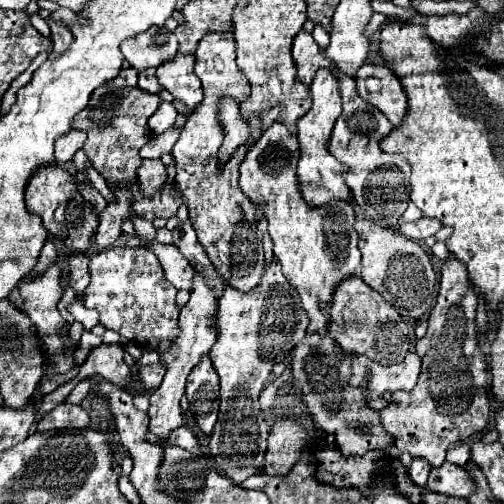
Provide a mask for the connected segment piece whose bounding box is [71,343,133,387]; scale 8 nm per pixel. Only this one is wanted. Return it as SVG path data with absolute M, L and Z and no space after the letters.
M113 343L113 345L101 345L97 349L91 351L91 355L87 357L87 361L81 365L79 375L71 381L71 385L75 387L75 383L91 377L91 375L101 375L105 377L109 383L113 385L127 385L133 379L133 371L129 365L123 363L123 347Z

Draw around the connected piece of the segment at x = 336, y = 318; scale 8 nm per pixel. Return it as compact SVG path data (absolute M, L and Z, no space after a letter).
M359 277L345 279L335 289L335 299L331 301L331 307L327 307L327 315L331 317L329 335L347 353L365 355L383 365L401 363L409 353L411 329L407 325L401 327L401 315L395 307L389 305L375 289L367 287Z

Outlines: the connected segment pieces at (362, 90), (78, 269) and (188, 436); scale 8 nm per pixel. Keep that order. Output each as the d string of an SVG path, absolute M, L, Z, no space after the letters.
M363 65L355 79L359 97L375 105L393 123L393 127L399 127L407 113L407 95L393 69L385 65Z
M71 255L69 263L67 263L67 283L75 291L77 297L85 291L85 287L89 283L87 263L89 263L89 255Z
M180 427L171 432L166 444L179 446L189 452L197 452L202 454L198 439L193 435L188 427Z

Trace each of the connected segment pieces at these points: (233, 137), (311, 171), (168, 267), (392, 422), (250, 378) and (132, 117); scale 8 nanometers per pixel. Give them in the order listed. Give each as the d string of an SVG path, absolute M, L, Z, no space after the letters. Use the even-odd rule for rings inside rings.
M223 97L219 103L221 103L219 123L225 131L225 139L219 149L219 163L225 165L241 145L251 147L251 143L249 143L251 129L245 121L239 119L239 103L233 97Z
M321 69L317 71L313 83L311 83L311 95L313 95L313 107L299 119L297 123L297 131L299 131L299 149L301 149L301 157L299 157L299 165L297 165L297 177L299 177L299 187L301 187L301 195L303 199L307 199L309 207L323 207L333 199L339 201L351 201L351 189L347 187L343 173L347 171L345 165L341 165L327 149L331 133L333 133L333 125L337 121L337 117L341 115L341 99L339 99L339 91L337 91L337 79L327 71Z
M153 241L149 249L159 257L165 277L175 289L193 291L195 269L187 263L187 259L179 253L179 249L175 245L161 245L161 243Z
M449 259L443 265L439 299L429 315L429 321L427 321L429 323L427 335L417 341L417 355L423 361L419 383L409 393L397 391L393 395L393 405L387 405L381 411L381 423L383 423L385 431L395 439L395 447L399 451L411 453L413 457L421 457L421 459L429 461L433 467L443 465L445 453L447 453L445 449L449 445L465 441L467 437L483 431L489 421L489 415L491 415L491 397L487 397L487 391L485 391L485 385L487 385L485 357L477 345L475 311L477 311L477 295L473 293L473 287L469 283L467 269L457 259Z
M273 259L273 263L265 267L263 279L255 291L243 293L225 285L223 297L217 303L217 327L219 337L209 357L219 375L221 407L209 439L209 451L221 471L233 483L241 485L265 465L267 435L271 427L265 423L259 407L259 393L273 365L283 361L285 355L305 337L307 315L303 315L295 291L287 287L287 279L283 279L279 271L279 261Z
M107 83L107 87L101 87L95 91L91 97L93 107L85 107L75 119L73 127L81 129L87 133L87 141L83 145L85 155L93 163L93 167L105 177L109 185L123 185L123 183L133 183L137 179L137 169L141 165L139 149L149 141L151 131L147 127L147 119L157 111L161 99L159 95L151 95L147 91L139 91L137 87L127 87L127 89L117 89L113 83ZM121 105L121 109L117 109ZM97 109L107 109L103 119L95 119ZM121 113L121 115L119 115Z

